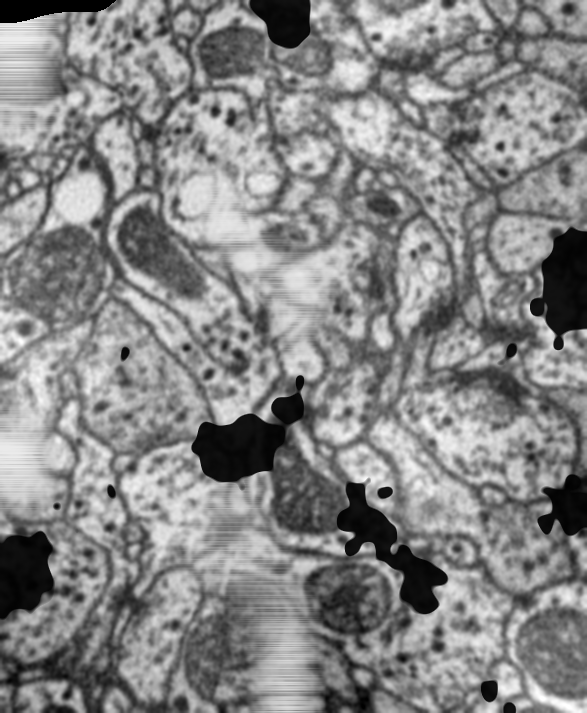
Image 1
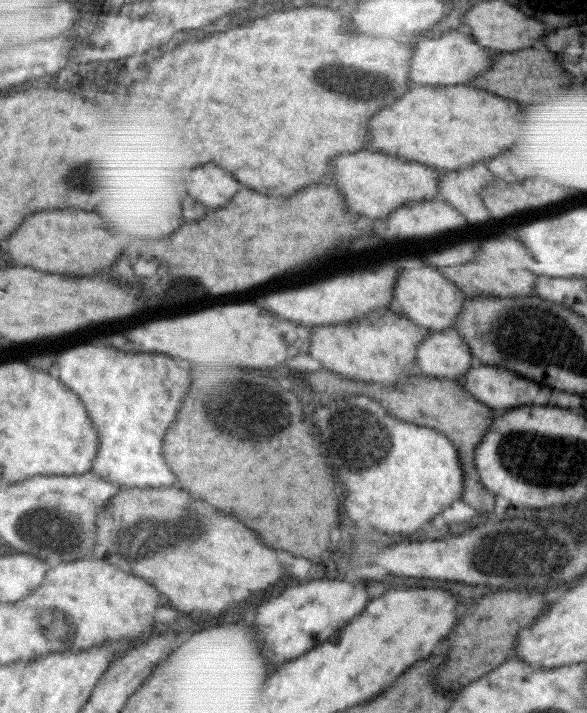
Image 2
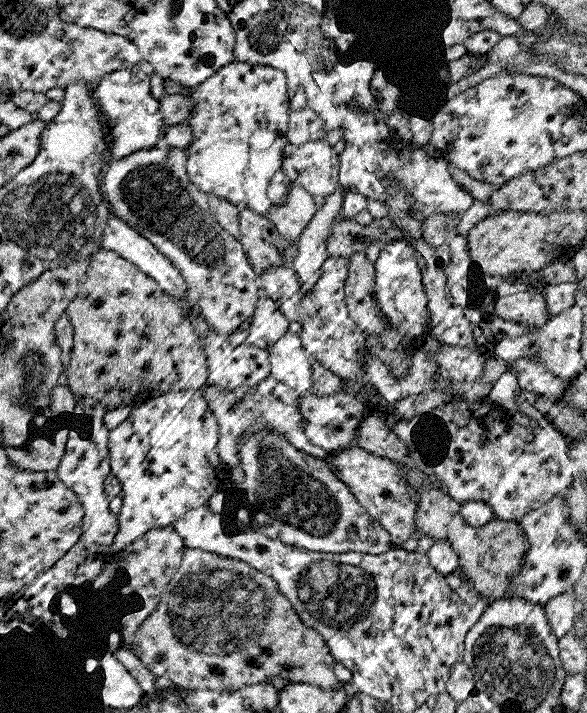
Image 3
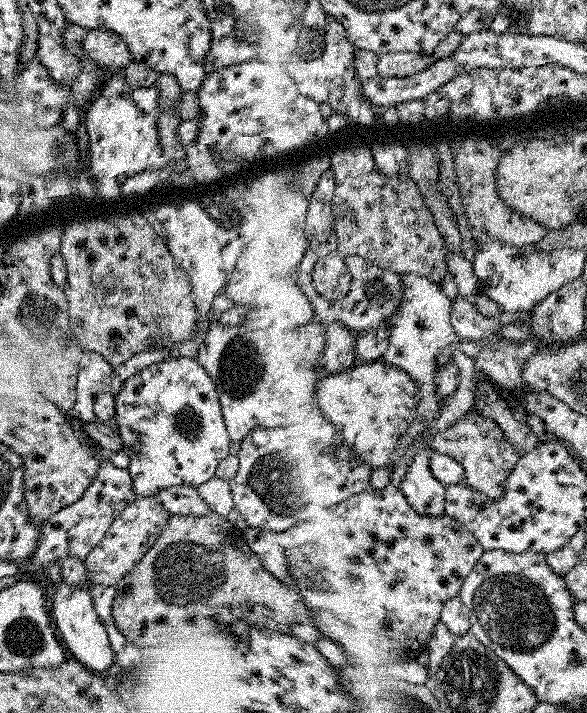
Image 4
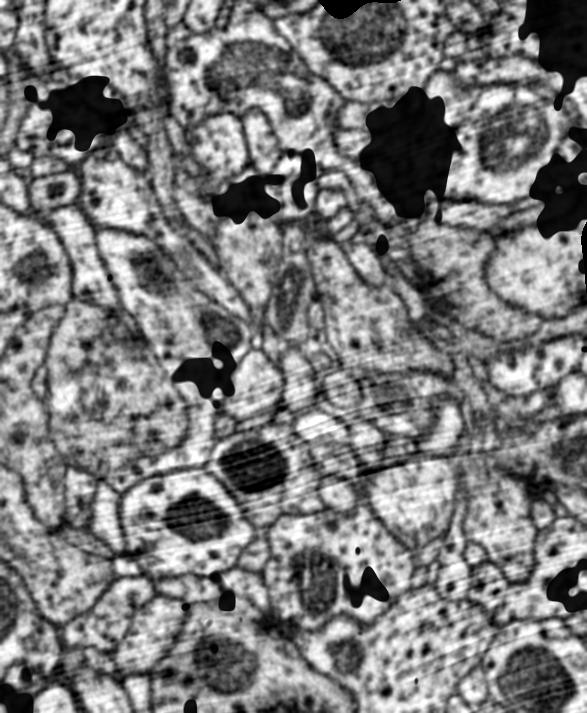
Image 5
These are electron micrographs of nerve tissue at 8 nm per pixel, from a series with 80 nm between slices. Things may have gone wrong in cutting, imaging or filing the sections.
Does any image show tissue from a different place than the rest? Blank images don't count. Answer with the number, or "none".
2

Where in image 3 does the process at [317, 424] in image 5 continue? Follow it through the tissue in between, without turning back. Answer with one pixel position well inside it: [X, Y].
[289, 360]

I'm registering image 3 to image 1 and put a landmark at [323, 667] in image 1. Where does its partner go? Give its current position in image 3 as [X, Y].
[313, 660]

